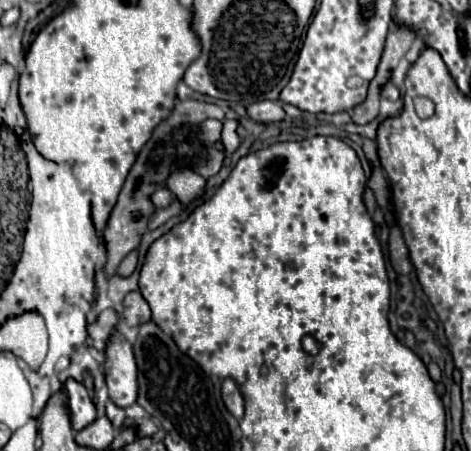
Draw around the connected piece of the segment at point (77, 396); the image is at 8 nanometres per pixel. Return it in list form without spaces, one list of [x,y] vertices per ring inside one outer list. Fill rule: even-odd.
[[[67,379],[63,383],[63,391],[67,393],[67,411],[71,417],[71,427],[73,431],[85,429],[87,425],[91,425],[91,421],[95,421],[97,411],[95,405],[87,393],[87,389],[77,383],[75,379]]]

